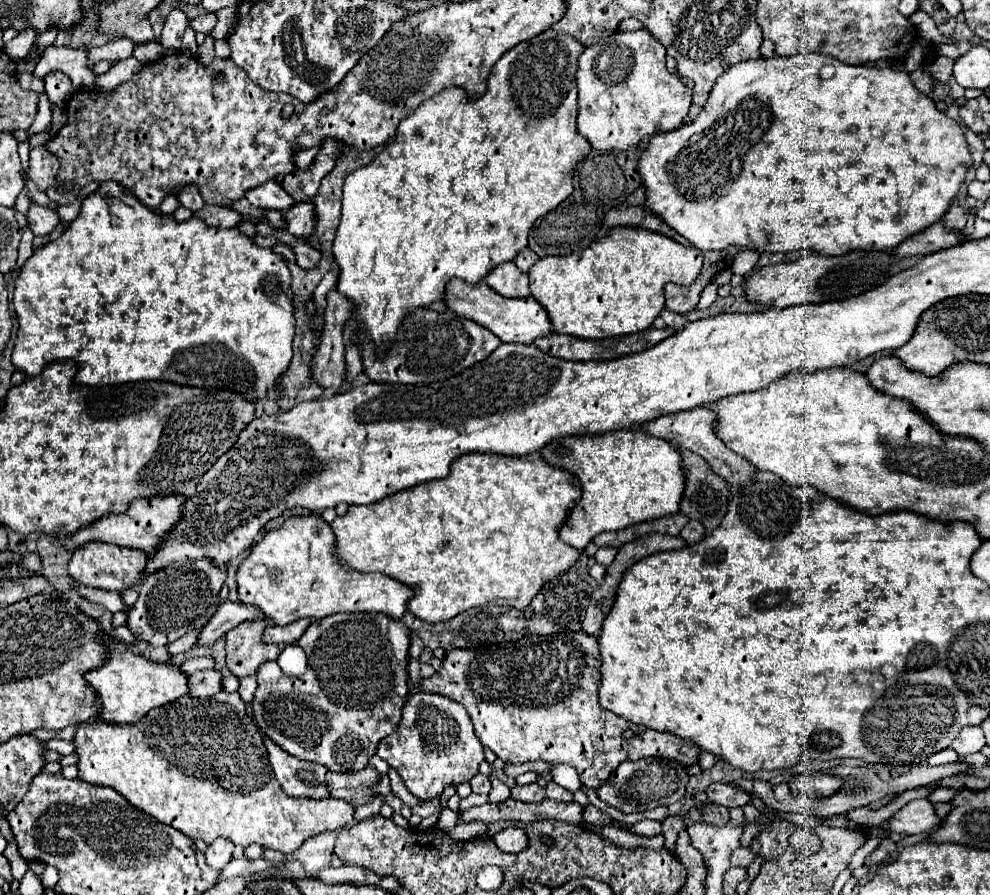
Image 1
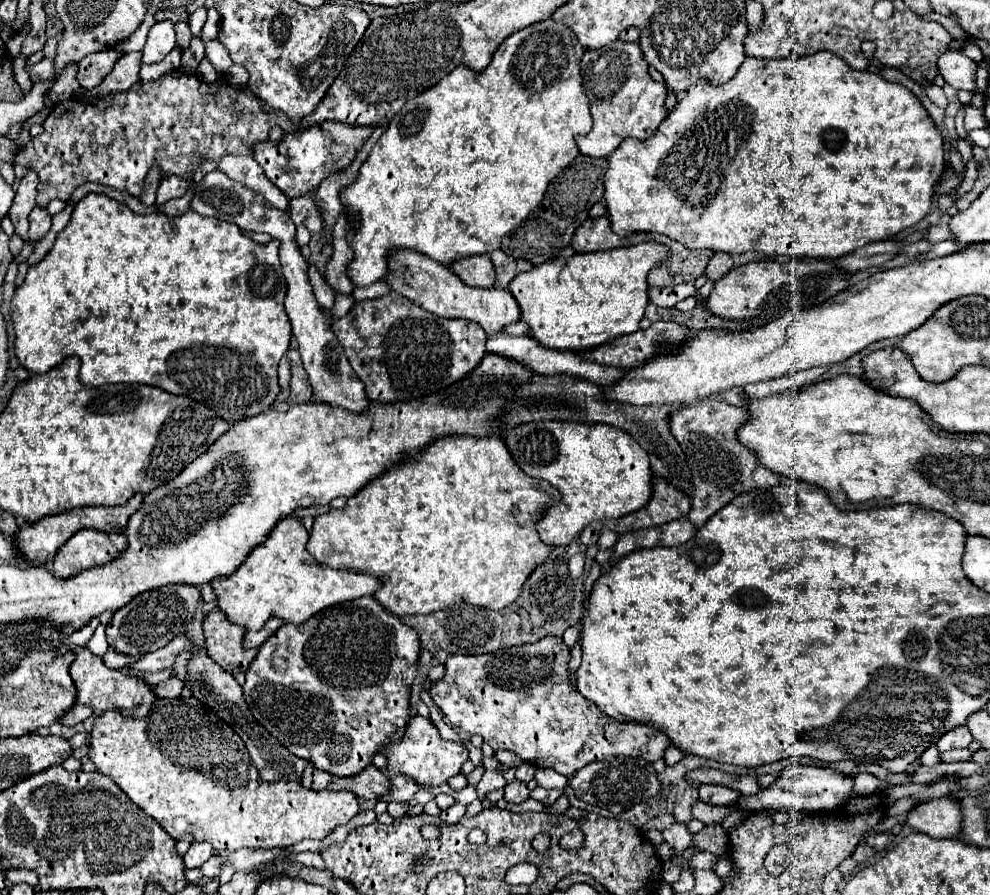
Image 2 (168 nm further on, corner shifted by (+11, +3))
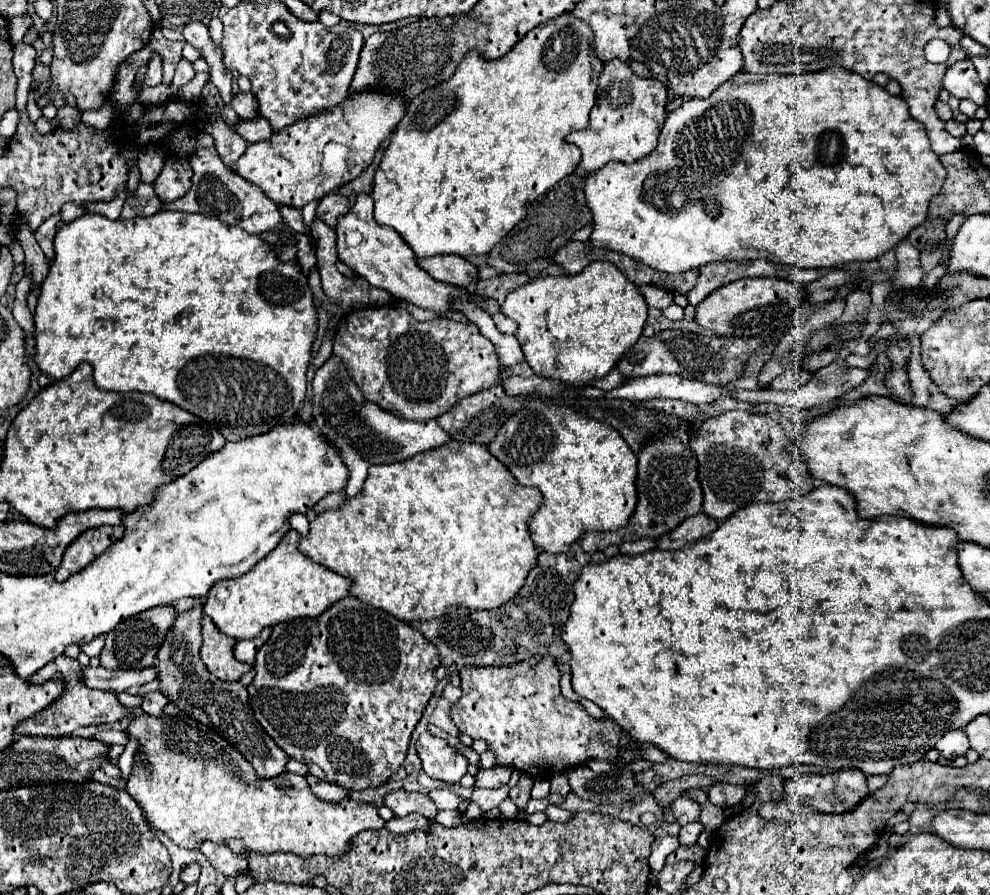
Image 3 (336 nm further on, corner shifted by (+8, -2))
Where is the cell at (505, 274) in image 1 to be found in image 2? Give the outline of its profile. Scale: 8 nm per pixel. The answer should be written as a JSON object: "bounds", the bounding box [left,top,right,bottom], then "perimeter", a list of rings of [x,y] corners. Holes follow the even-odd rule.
{"bounds":[449,255,495,287],"perimeter":[[[489,255],[461,257],[449,265],[449,269],[471,287],[493,287],[495,269]]]}

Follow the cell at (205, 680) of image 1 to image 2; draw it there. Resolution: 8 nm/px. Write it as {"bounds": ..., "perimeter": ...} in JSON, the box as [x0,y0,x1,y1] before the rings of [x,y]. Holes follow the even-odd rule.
{"bounds":[153,677,183,699],"perimeter":[[[171,677],[165,683],[159,683],[153,691],[155,691],[157,699],[173,699],[173,697],[181,695],[181,689],[183,689],[183,681]]]}

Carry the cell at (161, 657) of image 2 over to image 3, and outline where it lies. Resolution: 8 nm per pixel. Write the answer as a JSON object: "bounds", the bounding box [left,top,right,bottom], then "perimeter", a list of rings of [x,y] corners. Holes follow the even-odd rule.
{"bounds":[84,668,158,692],"perimeter":[[[84,668],[84,680],[90,688],[110,690],[110,692],[124,692],[132,686],[144,686],[158,678],[158,668],[140,668],[140,670],[108,670],[108,668]]]}

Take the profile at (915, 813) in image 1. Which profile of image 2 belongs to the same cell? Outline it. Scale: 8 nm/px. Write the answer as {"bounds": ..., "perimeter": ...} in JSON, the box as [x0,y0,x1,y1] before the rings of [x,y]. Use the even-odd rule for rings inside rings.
{"bounds":[905,797,963,839],"perimeter":[[[949,797],[925,801],[909,813],[905,823],[929,837],[955,839],[961,833],[963,823],[961,803]]]}

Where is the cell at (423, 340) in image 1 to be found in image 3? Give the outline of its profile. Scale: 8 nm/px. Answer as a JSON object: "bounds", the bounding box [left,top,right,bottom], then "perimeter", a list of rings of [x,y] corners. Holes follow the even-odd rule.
{"bounds":[334,306,500,420],"perimeter":[[[370,306],[370,308],[362,308],[362,310],[354,310],[354,312],[346,314],[340,320],[338,332],[334,336],[334,354],[340,356],[344,360],[344,364],[348,364],[348,370],[354,376],[354,382],[364,392],[364,398],[366,400],[378,404],[386,412],[394,412],[394,416],[404,418],[404,420],[432,420],[432,418],[438,418],[440,414],[448,412],[454,404],[458,404],[460,400],[464,400],[466,396],[472,396],[472,394],[476,394],[480,390],[490,388],[490,384],[496,384],[498,382],[498,376],[500,376],[500,364],[496,364],[496,352],[492,348],[492,342],[486,340],[480,334],[480,330],[476,328],[474,322],[462,324],[462,322],[456,322],[456,320],[450,320],[450,318],[434,318],[430,322],[416,322],[404,308],[394,308],[394,306]]]}

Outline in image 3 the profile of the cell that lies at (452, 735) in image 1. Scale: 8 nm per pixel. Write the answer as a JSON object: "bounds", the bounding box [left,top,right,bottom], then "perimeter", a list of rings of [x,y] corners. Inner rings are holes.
{"bounds":[416,732,468,782],"perimeter":[[[430,732],[420,734],[416,750],[422,760],[422,770],[434,780],[458,782],[468,770],[468,760],[446,740],[436,738]]]}

